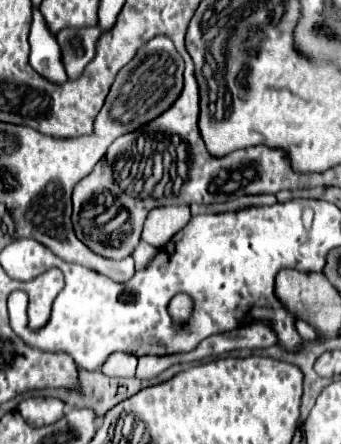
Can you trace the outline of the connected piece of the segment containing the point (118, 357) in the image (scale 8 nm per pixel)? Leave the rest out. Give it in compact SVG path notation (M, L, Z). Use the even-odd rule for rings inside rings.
M115 352L113 356L105 360L105 364L101 366L101 372L113 378L131 378L135 376L135 366L137 366L135 356L125 354L125 352Z

